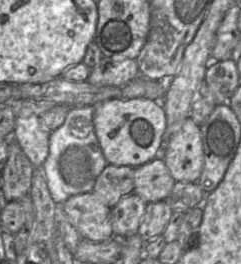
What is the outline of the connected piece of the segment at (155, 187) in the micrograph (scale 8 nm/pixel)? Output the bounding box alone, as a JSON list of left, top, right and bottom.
[134,157,176,202]

